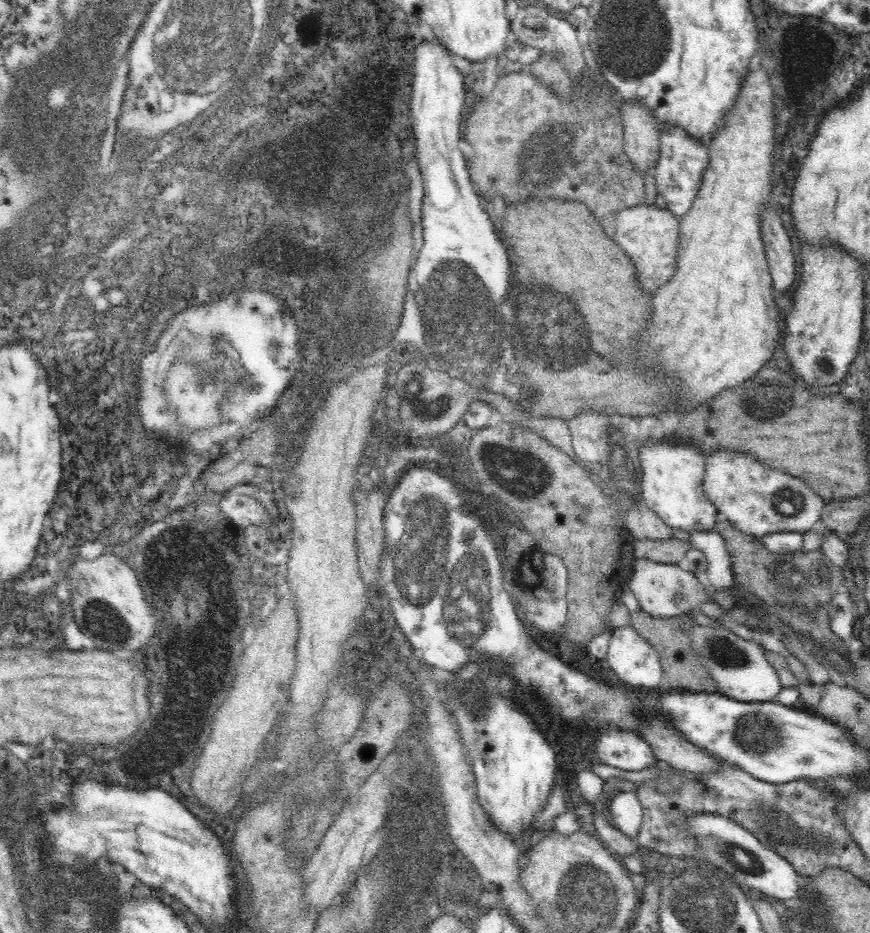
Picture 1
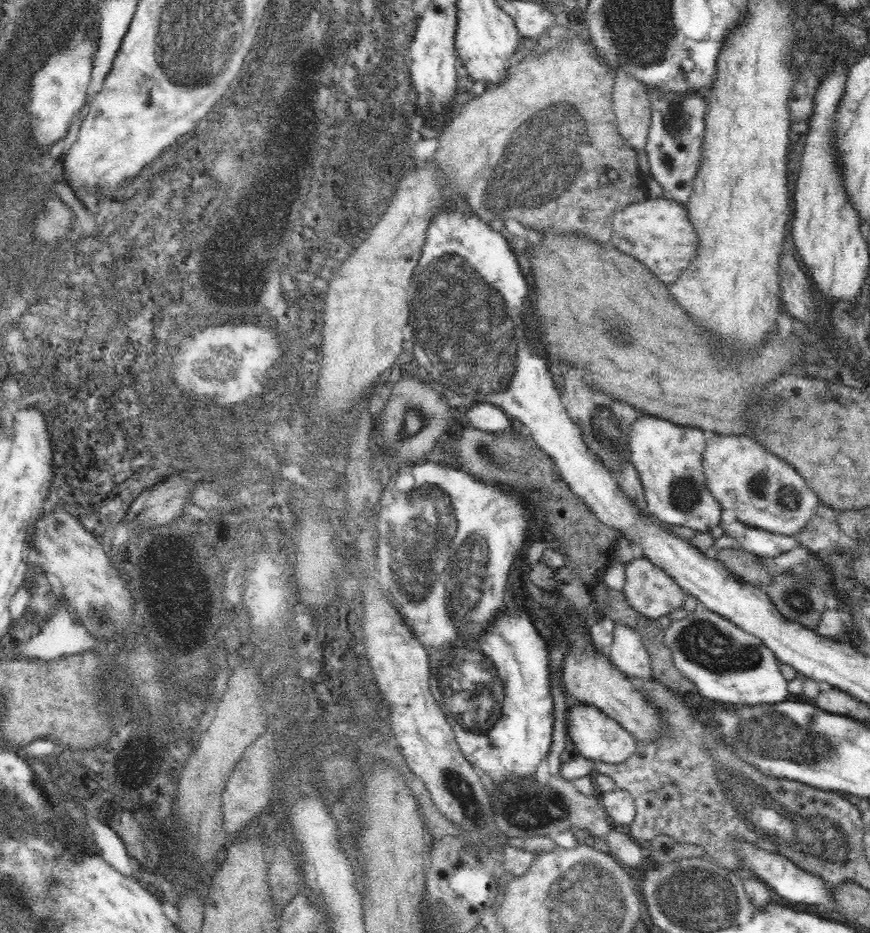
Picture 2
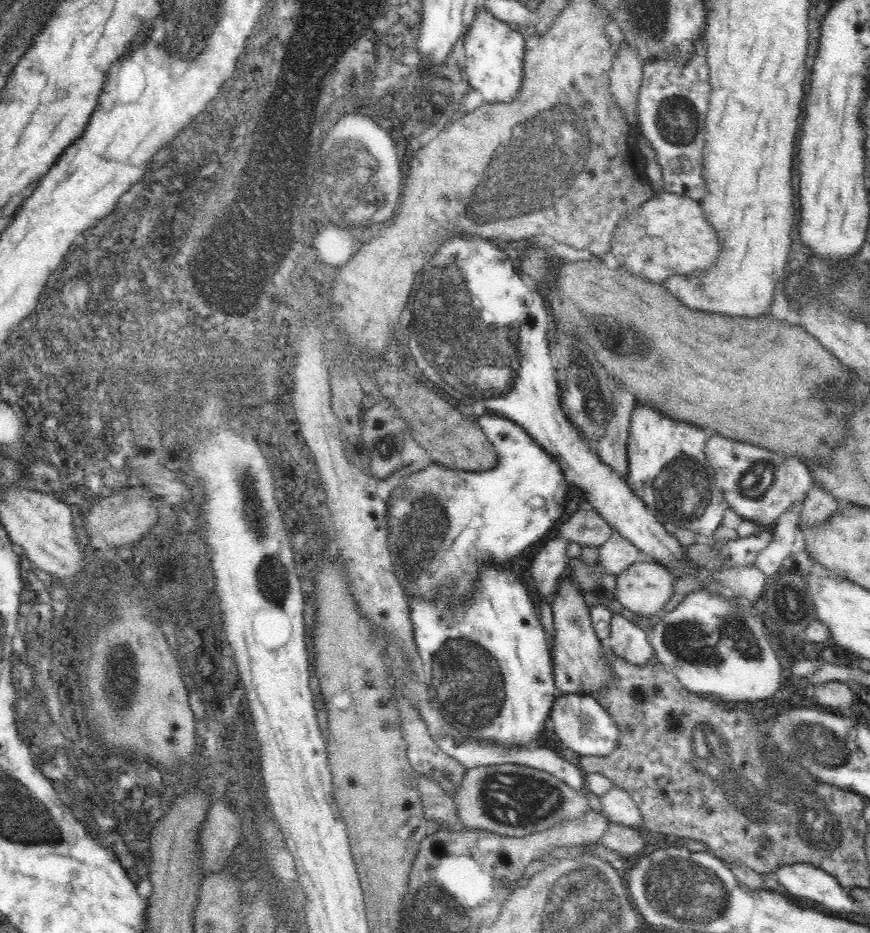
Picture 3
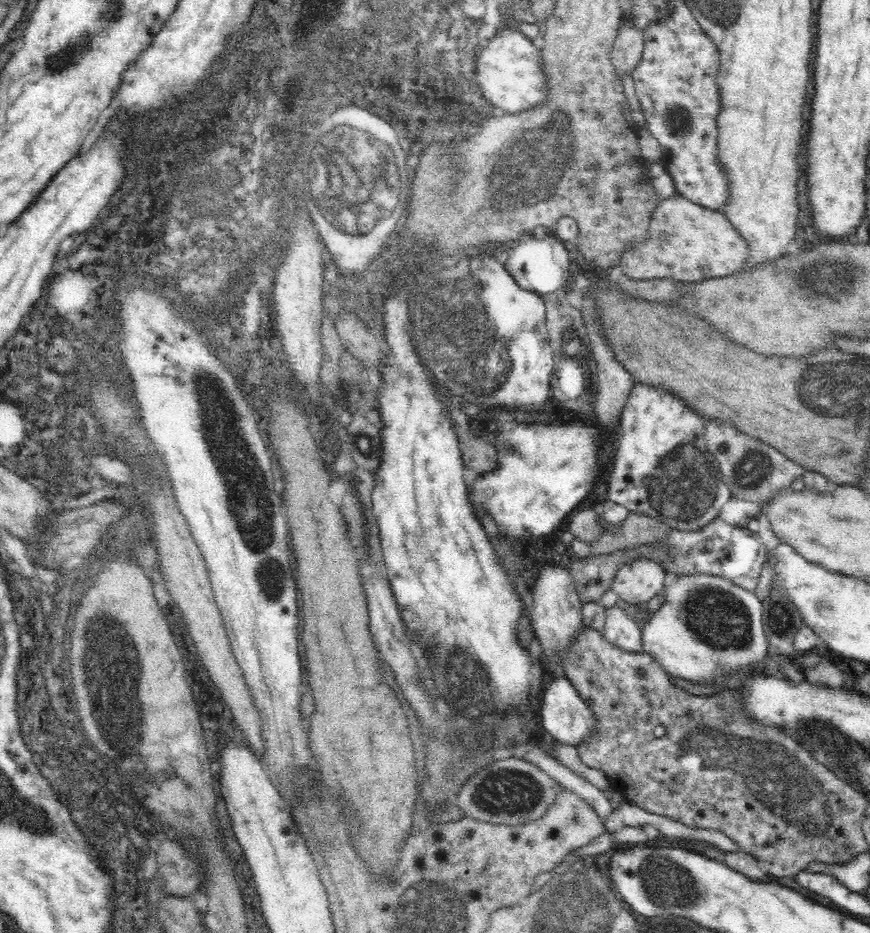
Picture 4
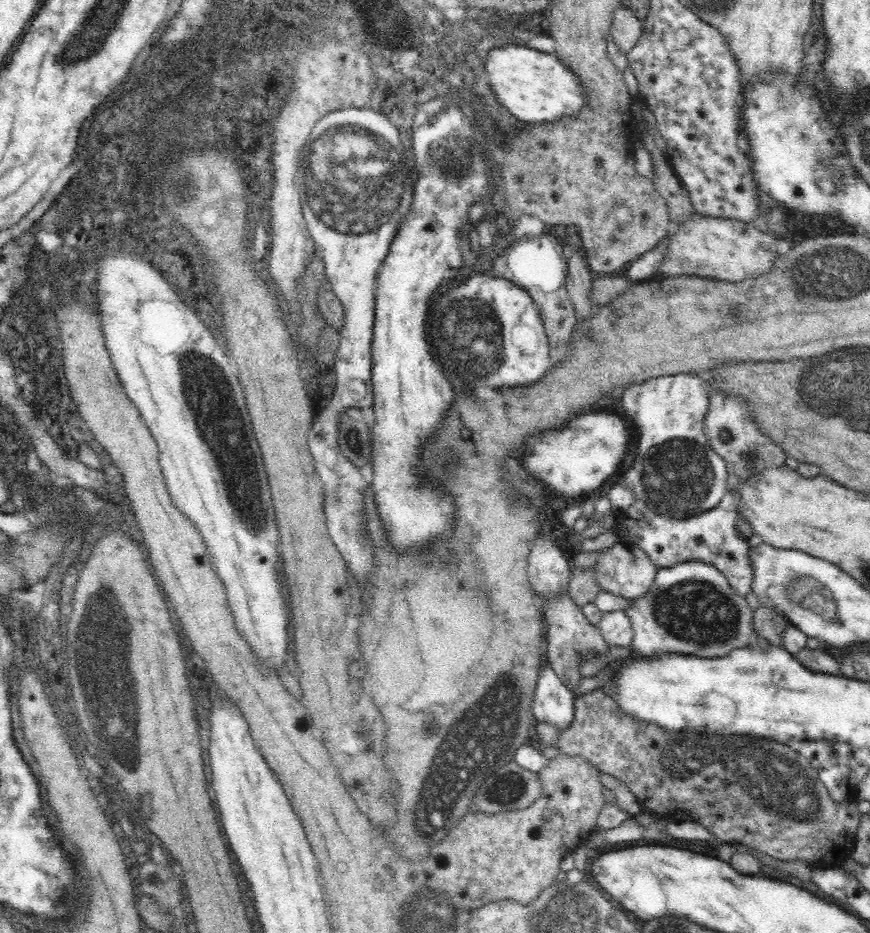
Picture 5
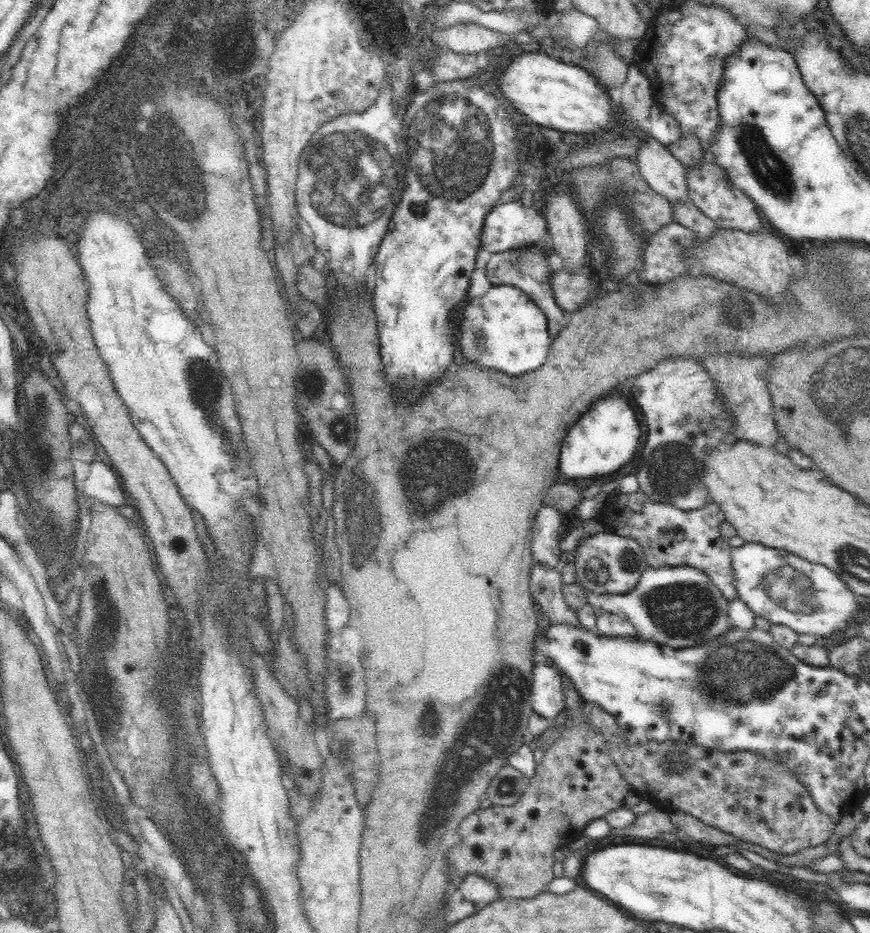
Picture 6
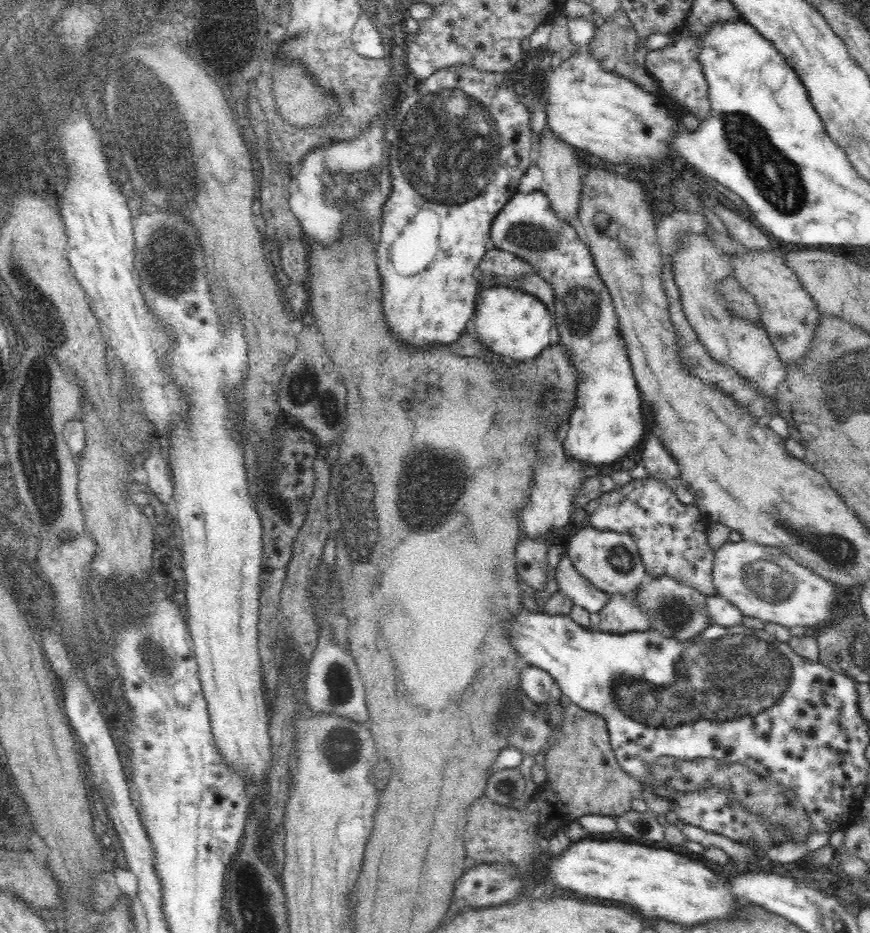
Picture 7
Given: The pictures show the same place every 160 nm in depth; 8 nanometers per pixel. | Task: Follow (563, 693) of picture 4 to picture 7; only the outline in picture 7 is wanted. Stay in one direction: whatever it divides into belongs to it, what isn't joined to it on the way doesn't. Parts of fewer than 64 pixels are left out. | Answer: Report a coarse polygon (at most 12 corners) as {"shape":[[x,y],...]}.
{"shape":[[524,664],[521,689],[534,703],[560,703],[549,672]]}

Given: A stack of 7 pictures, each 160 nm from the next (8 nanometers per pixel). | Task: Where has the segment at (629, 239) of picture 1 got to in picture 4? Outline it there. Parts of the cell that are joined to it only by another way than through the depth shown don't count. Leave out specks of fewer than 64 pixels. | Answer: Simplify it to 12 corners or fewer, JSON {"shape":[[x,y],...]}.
{"shape":[[660,198],[629,279],[697,283],[742,269],[748,244],[722,211]]}

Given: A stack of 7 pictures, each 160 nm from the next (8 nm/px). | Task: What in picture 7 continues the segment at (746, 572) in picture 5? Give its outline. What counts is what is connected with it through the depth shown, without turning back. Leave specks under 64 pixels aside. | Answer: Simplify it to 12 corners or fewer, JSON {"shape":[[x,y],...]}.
{"shape":[[654,477],[599,496],[648,578],[716,595],[708,518]]}

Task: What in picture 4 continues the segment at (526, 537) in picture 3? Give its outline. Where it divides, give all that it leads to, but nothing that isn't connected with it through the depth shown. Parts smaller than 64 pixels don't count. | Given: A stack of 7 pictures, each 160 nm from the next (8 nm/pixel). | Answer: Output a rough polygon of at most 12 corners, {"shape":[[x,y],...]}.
{"shape":[[596,422],[496,432],[468,488],[499,540],[557,529],[600,472]]}

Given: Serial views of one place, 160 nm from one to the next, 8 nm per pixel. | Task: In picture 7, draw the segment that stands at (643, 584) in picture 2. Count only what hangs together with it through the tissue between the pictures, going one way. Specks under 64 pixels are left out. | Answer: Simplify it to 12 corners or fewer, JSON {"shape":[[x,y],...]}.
{"shape":[[586,527],[565,549],[609,596],[648,578],[626,533]]}

